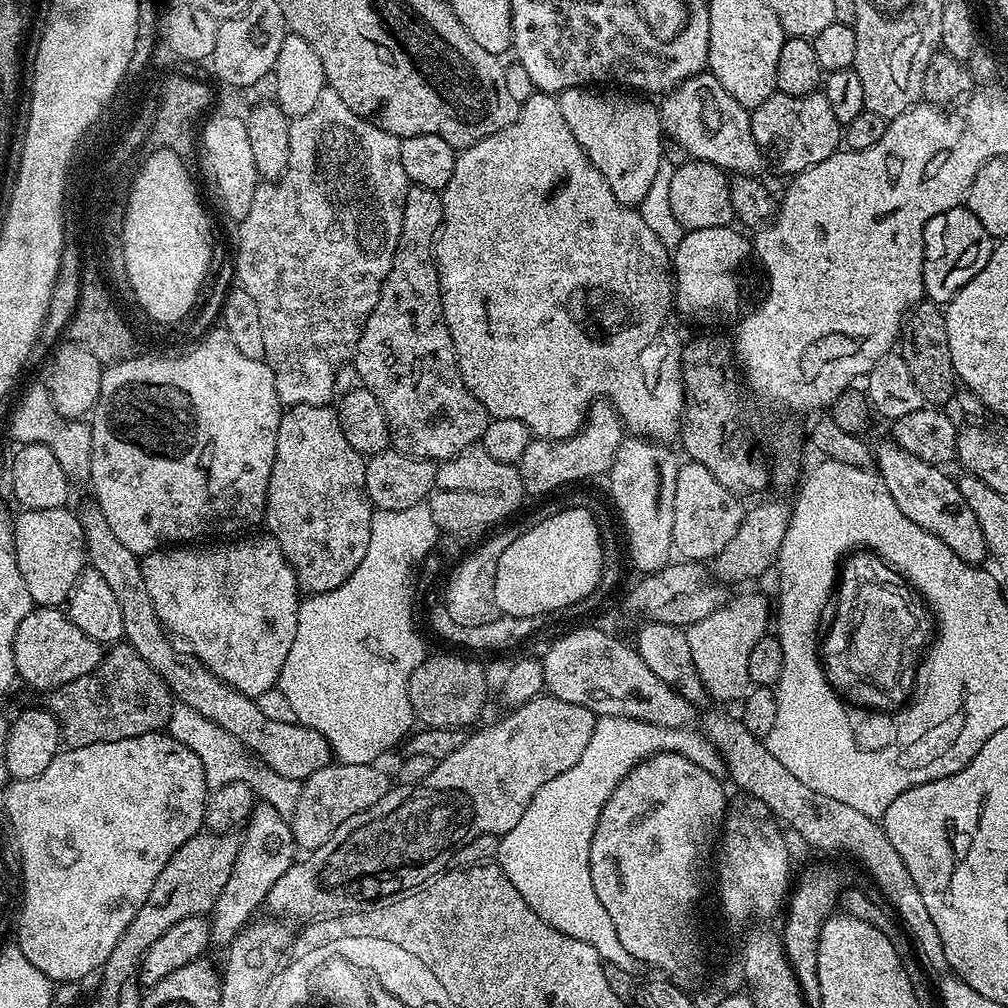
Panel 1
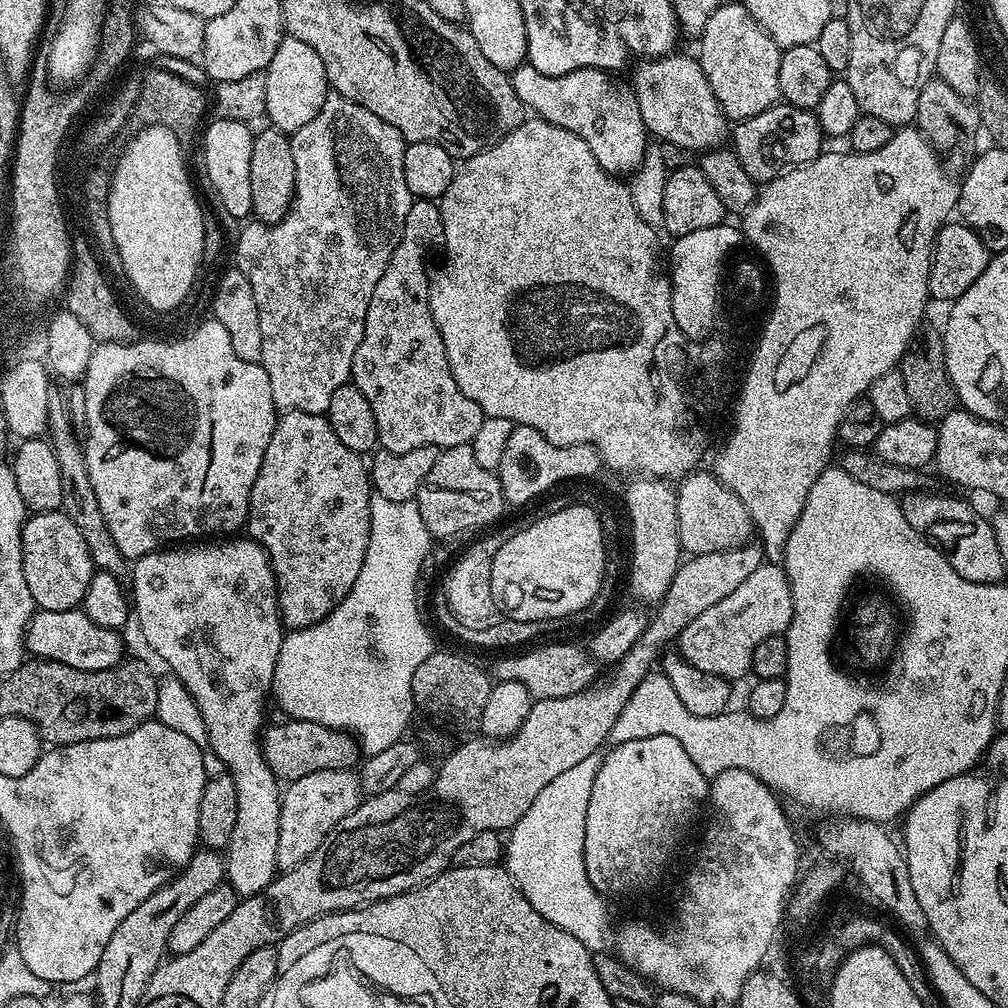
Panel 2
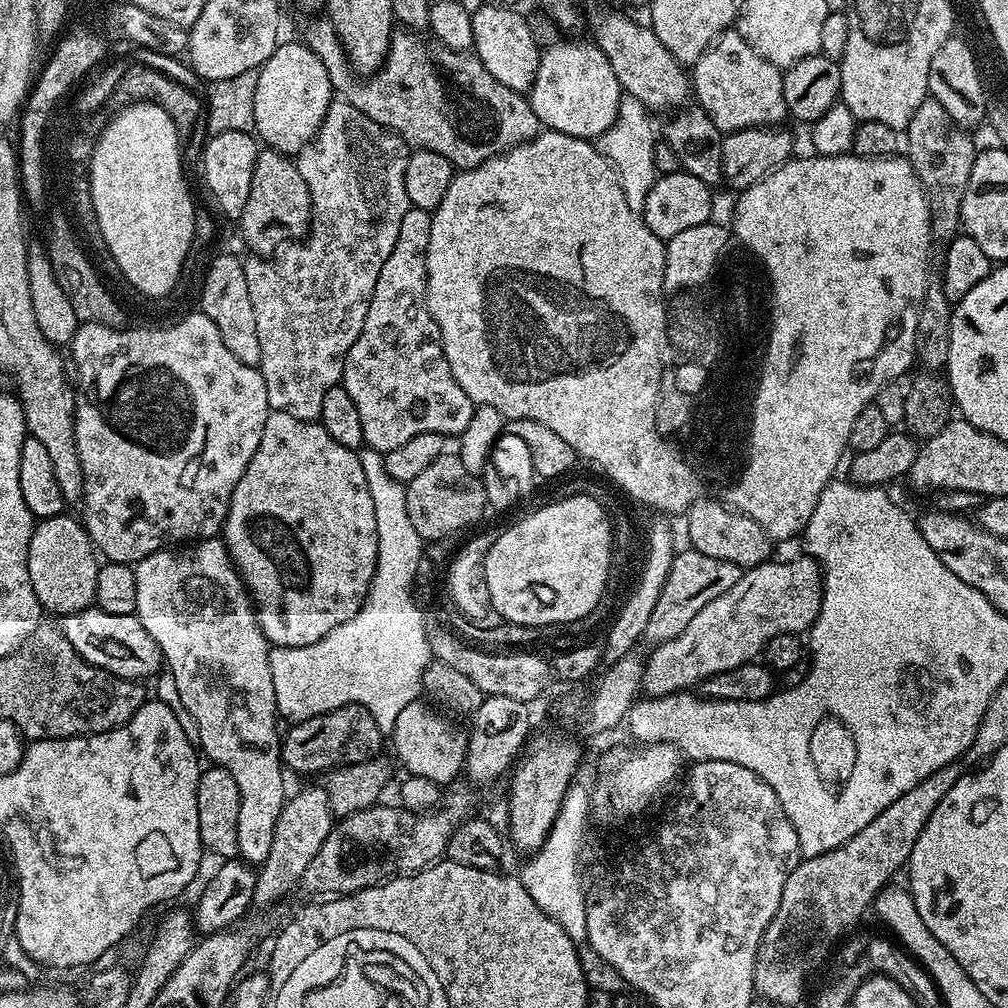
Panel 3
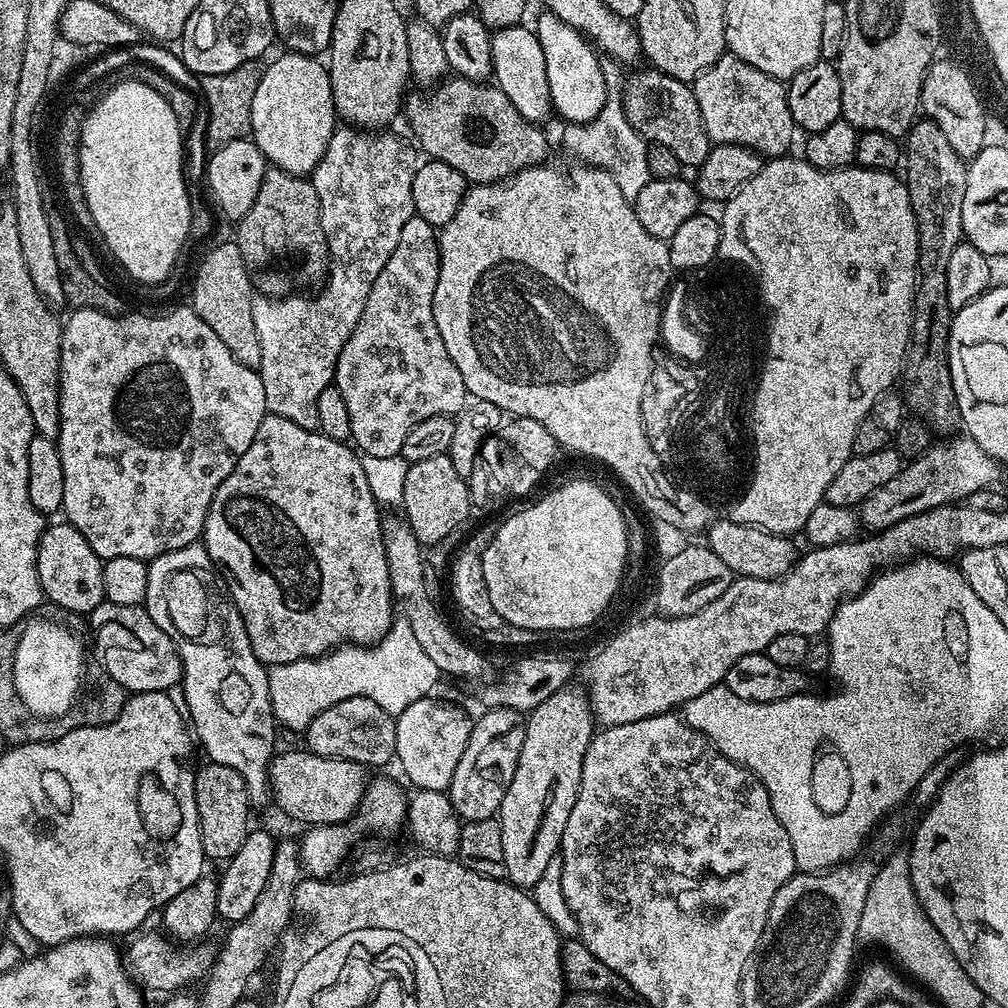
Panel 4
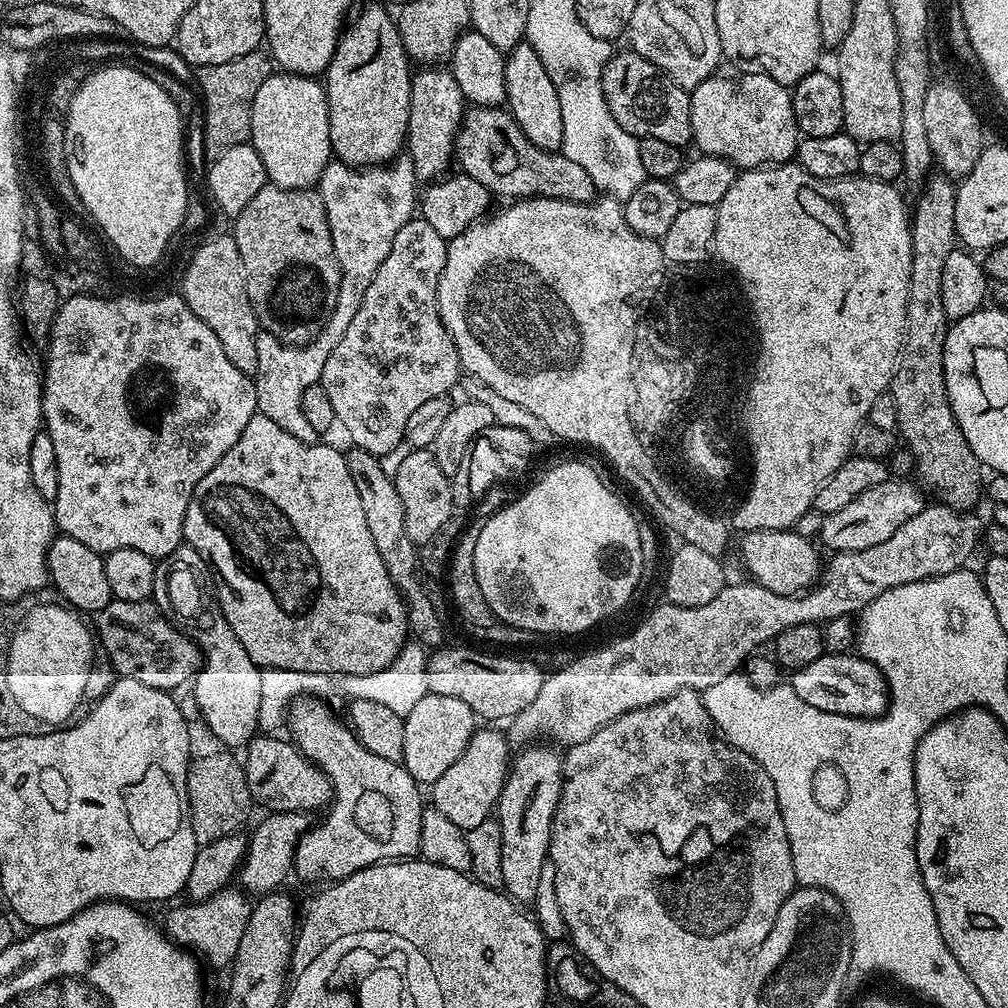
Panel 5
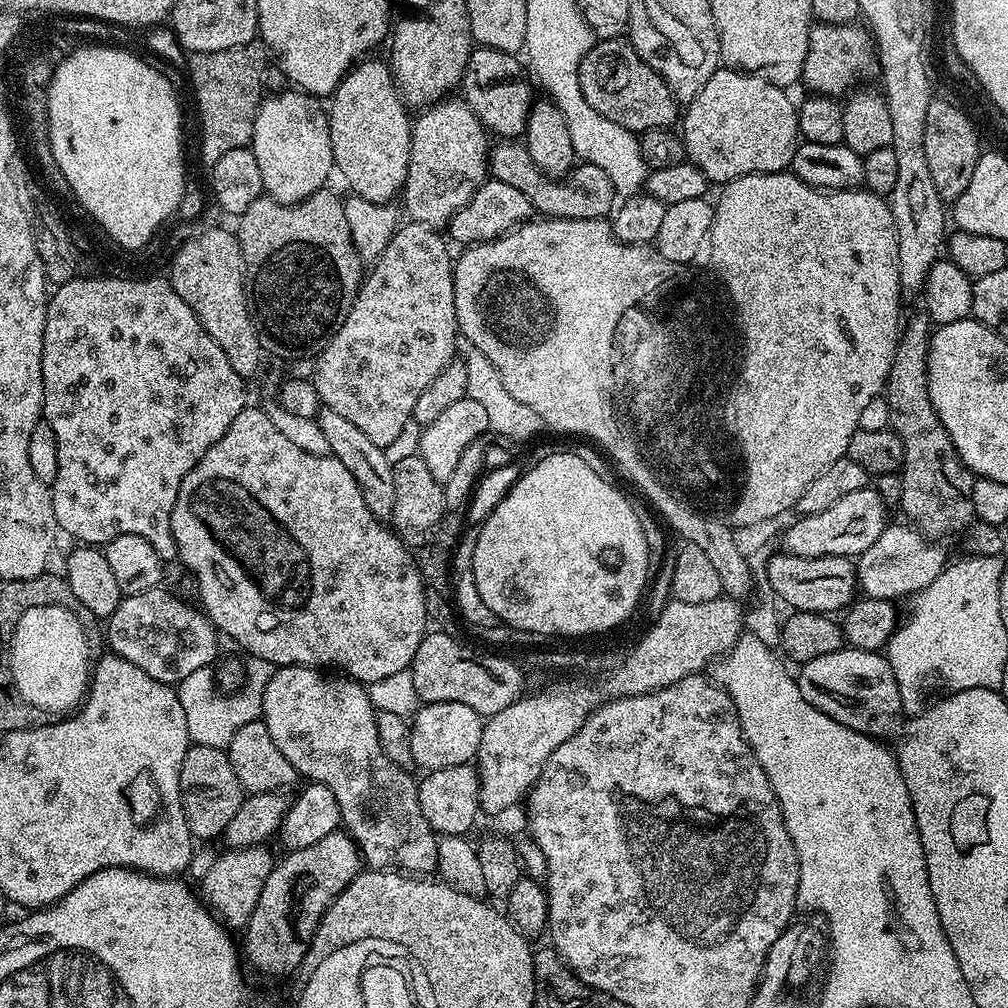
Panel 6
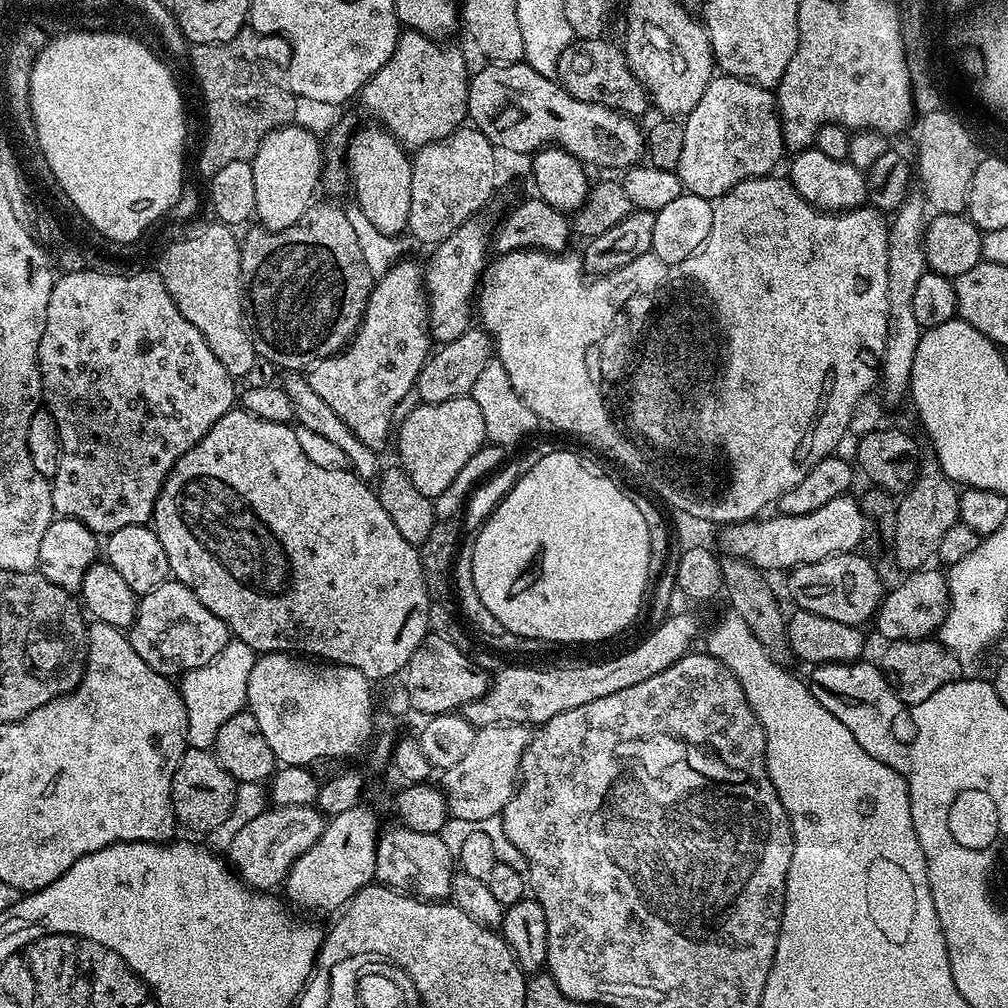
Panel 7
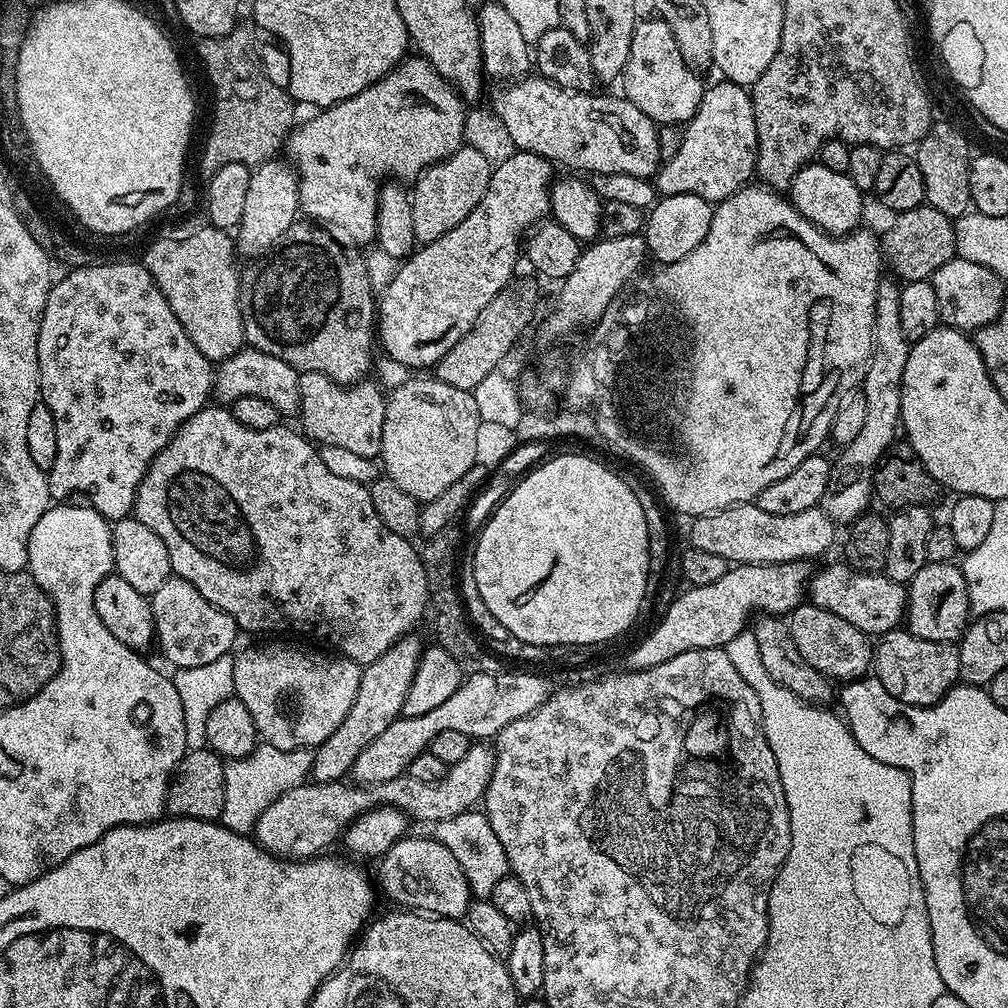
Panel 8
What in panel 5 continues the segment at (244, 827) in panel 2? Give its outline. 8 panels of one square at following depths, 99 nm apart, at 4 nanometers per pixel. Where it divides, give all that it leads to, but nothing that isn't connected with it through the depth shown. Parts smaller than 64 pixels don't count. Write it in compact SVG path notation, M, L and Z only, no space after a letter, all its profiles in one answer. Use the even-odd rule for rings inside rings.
M181 543L174 550L174 554L164 557L156 565L154 574L154 590L152 600L160 607L160 613L185 632L193 642L200 647L202 663L199 672L194 677L190 694L196 699L196 710L199 719L221 740L223 747L228 750L243 749L260 728L260 707L262 706L262 669L242 650L242 642L238 642L234 630L230 630L230 622L220 609L216 600L216 589L213 577L210 575L209 565L198 554L198 550L189 544Z

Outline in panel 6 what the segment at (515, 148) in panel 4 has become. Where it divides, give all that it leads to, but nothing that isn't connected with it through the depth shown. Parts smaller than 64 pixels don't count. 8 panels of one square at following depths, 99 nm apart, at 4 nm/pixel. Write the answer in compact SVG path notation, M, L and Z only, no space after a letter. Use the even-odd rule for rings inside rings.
M508 138L496 142L490 148L490 172L493 177L509 186L514 186L526 198L530 198L533 209L541 217L558 220L603 220L613 215L618 204L618 197L610 177L598 166L577 163L572 171L563 178L548 176L530 158L523 143Z

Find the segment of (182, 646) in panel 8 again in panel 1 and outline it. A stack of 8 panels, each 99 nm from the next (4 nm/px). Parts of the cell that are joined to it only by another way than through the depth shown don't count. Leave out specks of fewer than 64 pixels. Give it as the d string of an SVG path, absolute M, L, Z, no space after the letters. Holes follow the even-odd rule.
M33 607L26 618L22 618L22 626L18 626L18 634L14 634L14 666L16 675L25 680L41 694L47 694L53 688L61 688L66 682L74 682L74 678L82 678L94 672L100 665L102 646L94 638L82 634L78 626L68 619L59 607Z

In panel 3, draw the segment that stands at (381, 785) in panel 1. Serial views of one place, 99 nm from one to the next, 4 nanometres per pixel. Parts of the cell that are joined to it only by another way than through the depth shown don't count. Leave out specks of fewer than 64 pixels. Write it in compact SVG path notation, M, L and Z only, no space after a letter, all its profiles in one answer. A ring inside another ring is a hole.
M322 786L304 788L287 797L282 814L278 814L278 826L274 826L274 839L270 841L270 854L258 865L256 885L252 903L257 909L268 908L279 900L284 900L295 888L298 888L306 866L314 862L314 854L322 850L322 842L334 826L334 817L330 810L330 798Z

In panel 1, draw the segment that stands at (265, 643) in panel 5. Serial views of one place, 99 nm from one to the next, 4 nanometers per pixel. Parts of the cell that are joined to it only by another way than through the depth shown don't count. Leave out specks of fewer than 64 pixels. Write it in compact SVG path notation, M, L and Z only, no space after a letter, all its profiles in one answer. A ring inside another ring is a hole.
M326 404L285 407L278 422L278 446L274 446L274 466L270 470L262 524L268 527L265 528L267 535L273 536L278 546L282 546L282 554L294 570L301 593L334 590L342 586L354 570L358 570L358 562L366 558L366 550L370 546L373 511L366 494L365 457L360 456L350 442L346 442L335 407Z

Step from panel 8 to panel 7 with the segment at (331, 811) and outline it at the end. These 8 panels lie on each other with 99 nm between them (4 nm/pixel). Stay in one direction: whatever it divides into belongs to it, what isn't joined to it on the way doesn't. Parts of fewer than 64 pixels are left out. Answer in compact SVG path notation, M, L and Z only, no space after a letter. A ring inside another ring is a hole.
M495 724L477 728L469 752L455 766L443 769L442 772L442 791L444 801L448 803L449 817L475 822L499 817L516 793L522 754L529 739L529 729L523 724ZM311 804L268 806L235 835L234 842L226 851L227 863L249 888L271 893L283 885L292 863L318 842L325 823L324 813Z

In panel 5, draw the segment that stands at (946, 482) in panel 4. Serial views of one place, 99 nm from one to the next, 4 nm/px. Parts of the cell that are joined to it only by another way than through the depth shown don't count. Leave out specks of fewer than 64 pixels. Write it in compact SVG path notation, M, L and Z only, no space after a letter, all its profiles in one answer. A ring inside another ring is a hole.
M889 479L882 486L874 486L874 490L866 490L854 498L854 502L842 506L842 510L829 512L820 521L818 540L821 545L832 548L833 553L857 552L870 546L878 546L878 542L886 542L902 522L914 518L926 506L925 493L919 483L911 479Z

